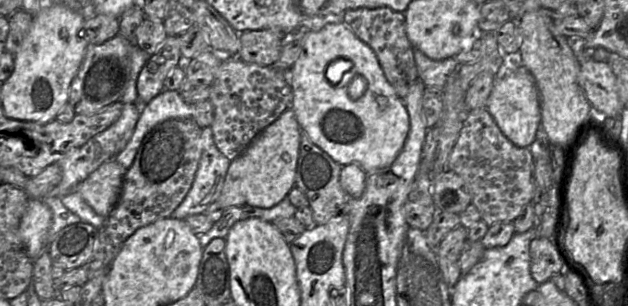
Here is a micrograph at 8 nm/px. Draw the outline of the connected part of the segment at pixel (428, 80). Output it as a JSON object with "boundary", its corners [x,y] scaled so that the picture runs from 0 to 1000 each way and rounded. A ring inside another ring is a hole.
{"boundary":[[[664,157],[658,173],[666,248],[677,281],[705,291],[715,245],[732,216],[725,186],[689,196]]]}

